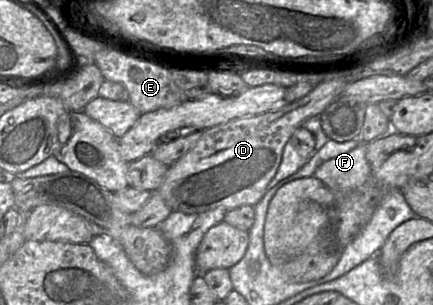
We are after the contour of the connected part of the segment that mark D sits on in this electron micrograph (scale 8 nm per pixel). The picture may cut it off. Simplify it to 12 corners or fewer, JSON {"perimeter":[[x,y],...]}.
{"perimeter":[[348,83],[206,130],[156,191],[172,211],[256,205],[295,130]]}

